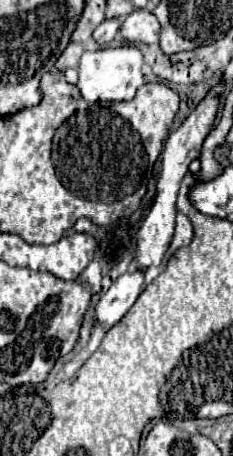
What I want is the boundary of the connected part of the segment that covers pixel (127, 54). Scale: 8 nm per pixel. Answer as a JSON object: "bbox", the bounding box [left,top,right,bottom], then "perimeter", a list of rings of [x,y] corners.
{"bbox":[79,46,145,102],"perimeter":[[[119,46],[119,48],[99,48],[95,52],[85,52],[79,64],[79,82],[81,96],[89,102],[105,100],[105,102],[123,102],[131,100],[135,92],[145,84],[143,80],[143,54],[135,46]]]}

